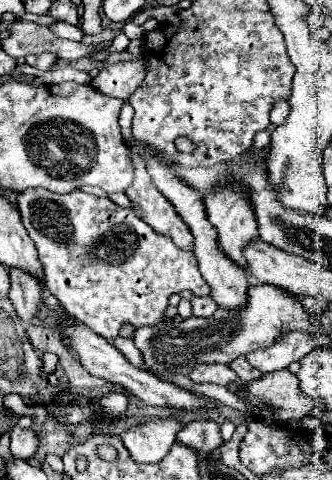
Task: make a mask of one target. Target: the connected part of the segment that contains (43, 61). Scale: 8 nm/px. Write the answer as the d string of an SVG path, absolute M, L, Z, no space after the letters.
M44 53L44 55L30 55L26 57L26 63L40 69L40 71L46 71L50 69L52 65L56 65L56 57L52 53Z

